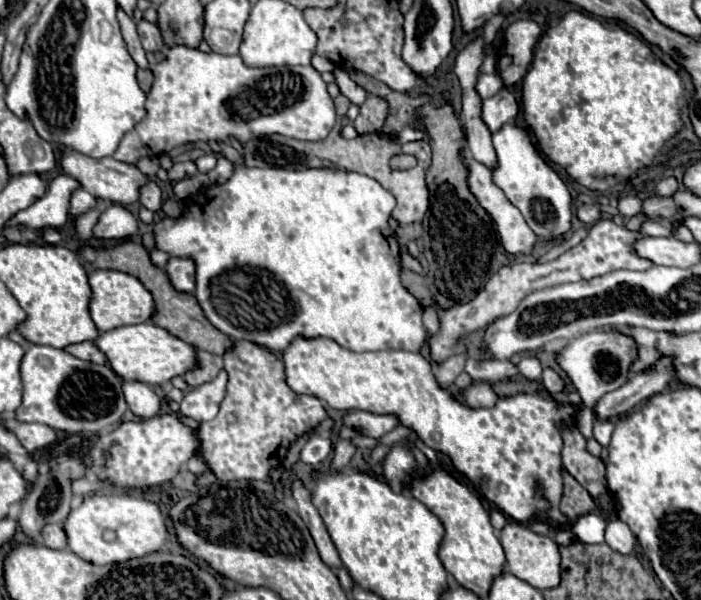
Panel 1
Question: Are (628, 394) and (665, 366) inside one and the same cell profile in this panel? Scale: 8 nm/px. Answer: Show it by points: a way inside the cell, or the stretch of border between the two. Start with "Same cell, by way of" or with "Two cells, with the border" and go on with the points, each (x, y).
Same cell, by way of (629, 392)

